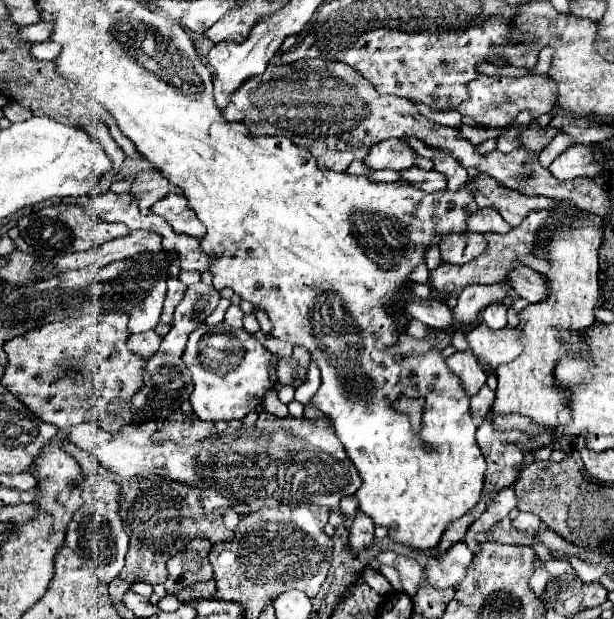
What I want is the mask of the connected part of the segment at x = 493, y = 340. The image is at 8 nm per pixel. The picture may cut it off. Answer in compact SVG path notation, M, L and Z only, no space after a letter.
M479 323L467 331L467 341L475 355L483 357L483 361L493 369L513 361L521 353L521 339L517 337L515 327L493 331L485 323Z

